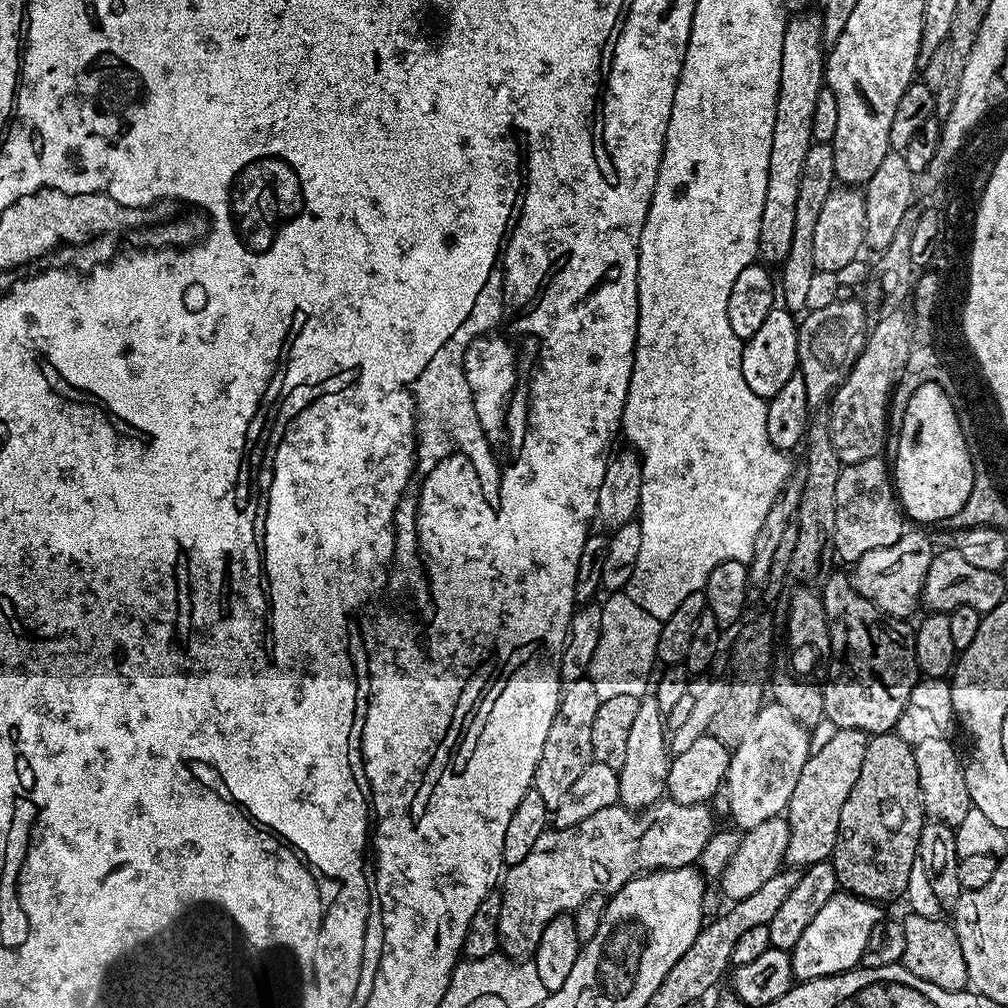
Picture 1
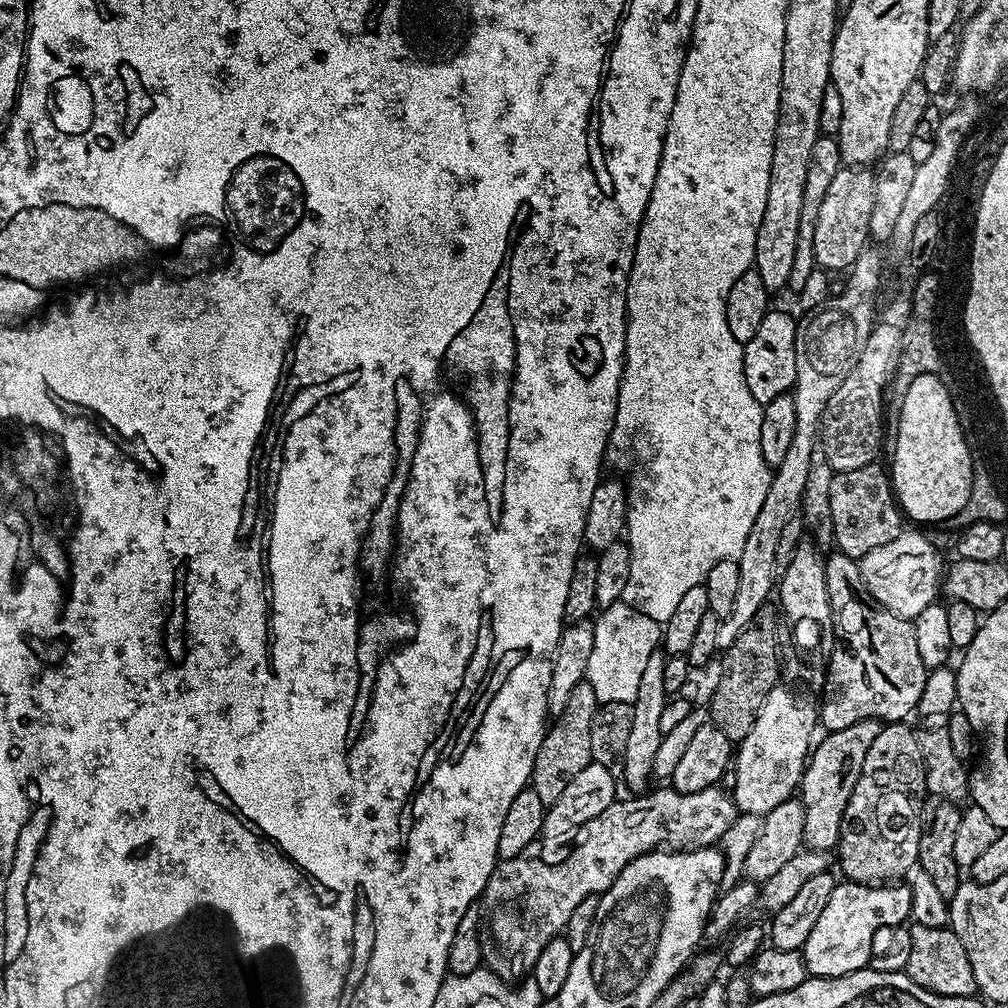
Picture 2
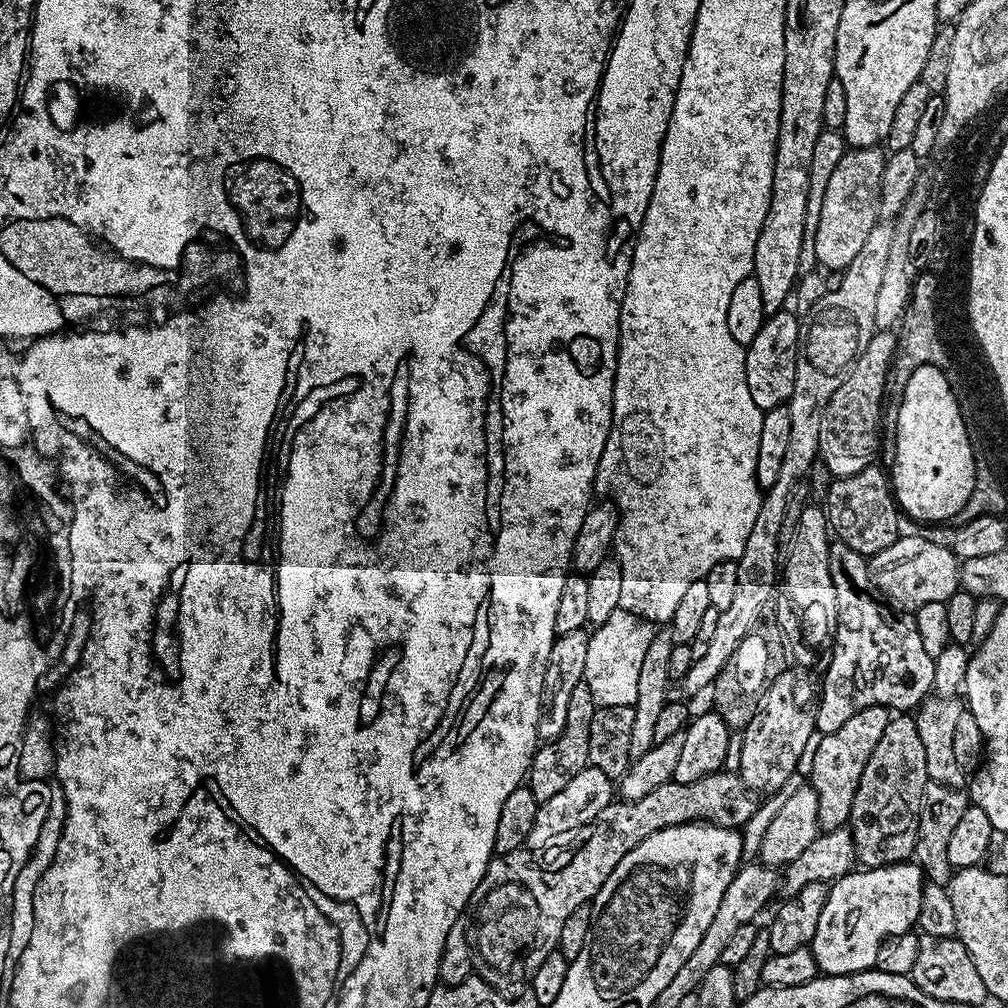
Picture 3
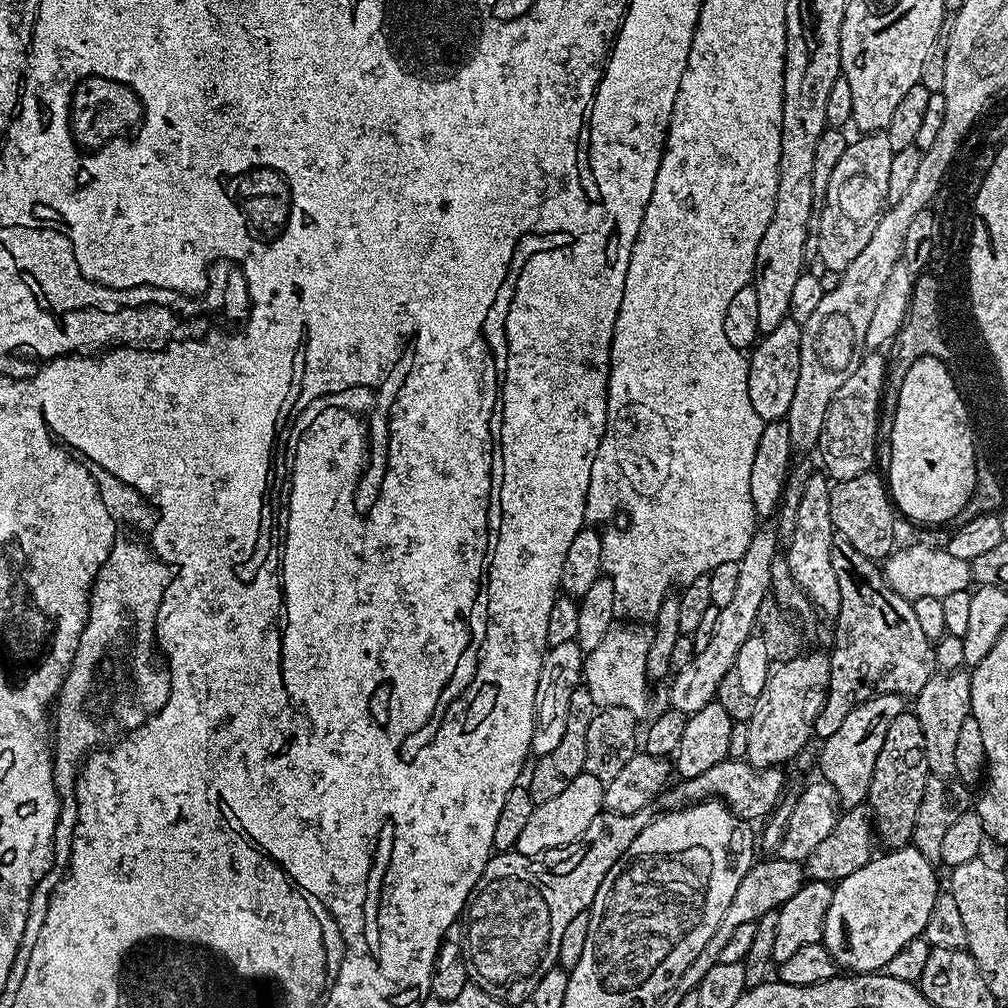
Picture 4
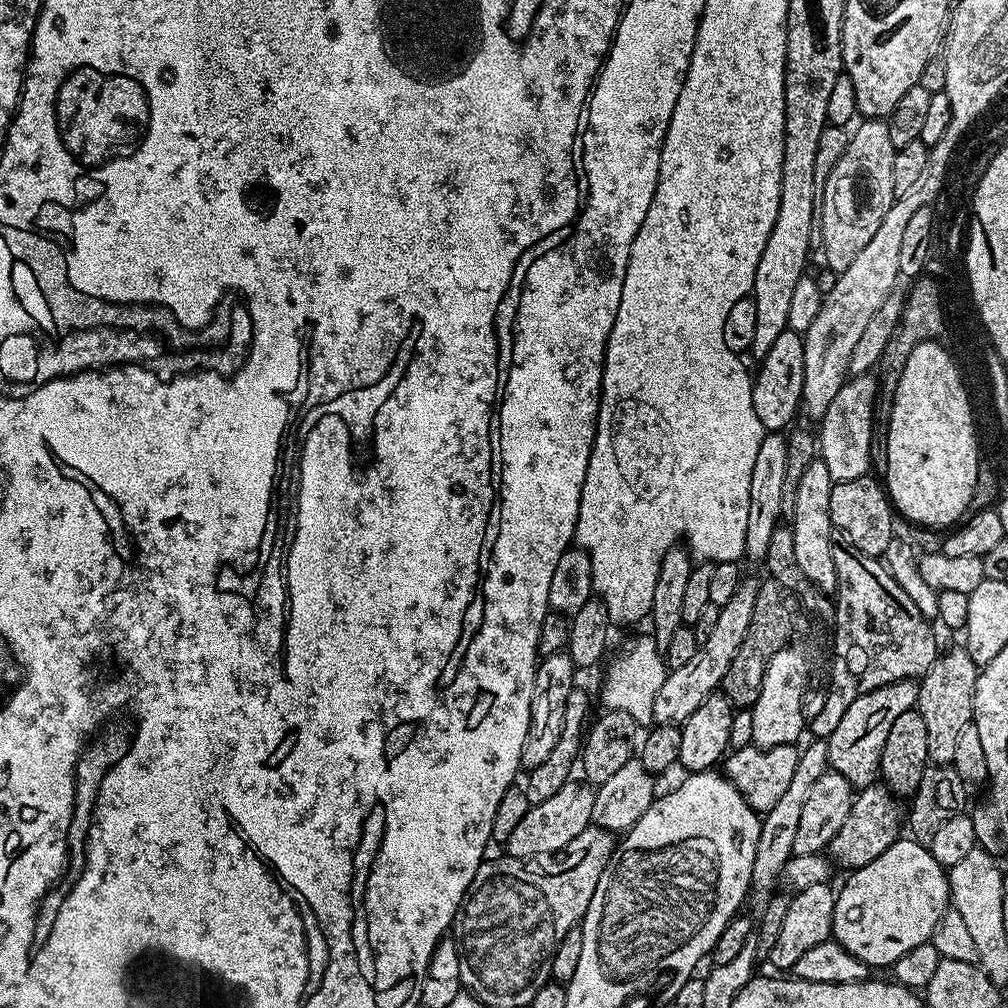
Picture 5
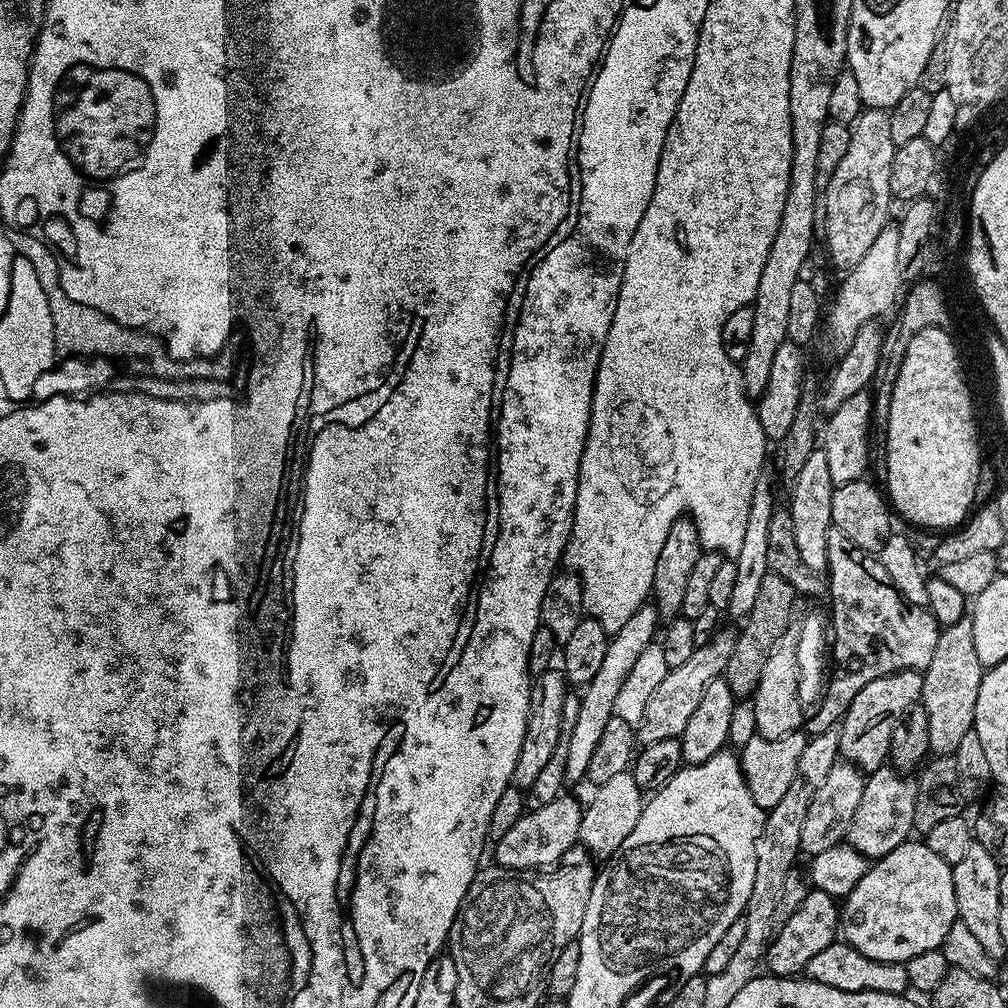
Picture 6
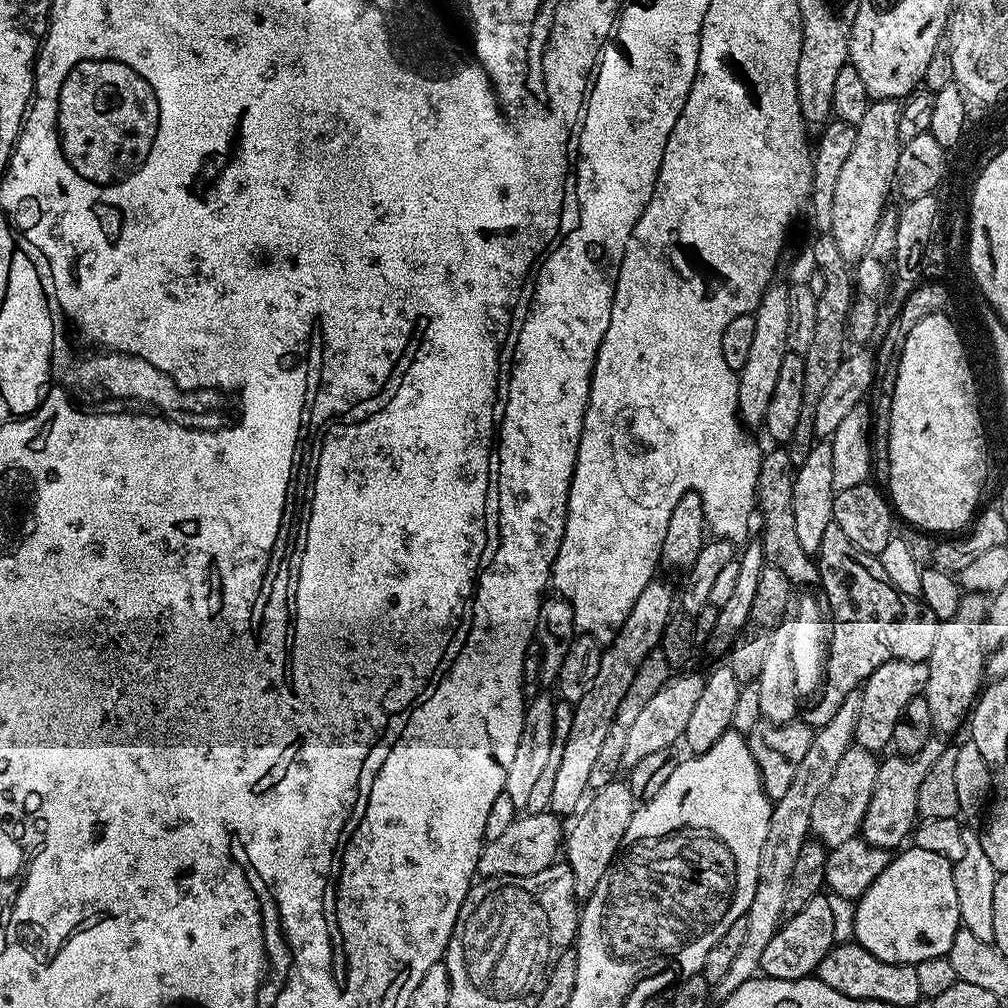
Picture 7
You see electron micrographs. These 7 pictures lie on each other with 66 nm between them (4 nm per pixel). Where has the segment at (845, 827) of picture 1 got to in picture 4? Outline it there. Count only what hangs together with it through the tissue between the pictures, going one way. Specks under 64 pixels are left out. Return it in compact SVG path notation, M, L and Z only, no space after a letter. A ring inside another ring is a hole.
M905 710L890 722L890 730L886 730L886 742L882 742L882 750L878 750L878 762L874 762L874 778L870 778L867 807L874 821L874 832L889 849L905 847L912 839L914 818L918 814L918 802L922 802L924 787L930 773L926 762L926 738L922 738L922 722L918 722L915 711Z

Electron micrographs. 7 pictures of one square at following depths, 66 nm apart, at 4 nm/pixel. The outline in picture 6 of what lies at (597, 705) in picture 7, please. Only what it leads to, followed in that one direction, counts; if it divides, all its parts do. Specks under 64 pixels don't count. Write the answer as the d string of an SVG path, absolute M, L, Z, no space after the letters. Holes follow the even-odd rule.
M645 602L635 614L627 621L622 630L618 630L609 639L606 658L602 658L602 667L598 674L588 684L583 685L579 693L580 705L578 706L578 719L574 722L574 730L570 733L570 746L566 746L566 781L583 781L587 774L587 767L594 750L601 741L605 732L606 722L610 721L616 711L618 702L618 690L626 682L630 670L634 670L634 662L642 658L642 650L646 650L654 643L658 636L658 629L662 621L656 613L656 606L651 602ZM657 627L657 630L656 630Z

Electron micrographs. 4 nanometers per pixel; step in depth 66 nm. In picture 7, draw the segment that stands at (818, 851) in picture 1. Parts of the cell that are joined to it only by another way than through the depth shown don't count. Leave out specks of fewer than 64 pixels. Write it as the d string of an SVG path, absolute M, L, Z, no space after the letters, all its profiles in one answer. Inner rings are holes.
M891 660L878 666L878 670L874 670L874 674L870 674L859 689L860 709L852 734L855 747L865 748L873 754L883 753L883 748L887 749L891 745L894 722L898 722L898 714L902 714L910 698L923 693L927 681L928 666L924 662Z

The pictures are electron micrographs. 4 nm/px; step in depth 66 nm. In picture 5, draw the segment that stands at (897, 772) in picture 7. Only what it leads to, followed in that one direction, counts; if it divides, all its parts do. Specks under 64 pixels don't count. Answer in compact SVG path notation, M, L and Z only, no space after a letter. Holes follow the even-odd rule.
M877 782L868 788L859 789L858 795L850 806L850 814L846 814L846 822L842 822L838 834L829 842L827 851L837 865L847 870L855 870L874 862L878 854L890 850L896 840L902 836L902 804L893 796L883 783Z

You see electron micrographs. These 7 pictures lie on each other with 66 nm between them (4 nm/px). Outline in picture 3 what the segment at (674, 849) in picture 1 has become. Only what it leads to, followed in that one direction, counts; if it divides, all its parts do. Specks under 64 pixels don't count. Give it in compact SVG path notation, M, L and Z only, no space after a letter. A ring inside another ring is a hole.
M721 770L706 774L706 778L698 778L698 782L678 782L671 779L668 783L658 786L658 790L650 790L646 798L621 799L608 804L602 814L598 814L589 824L574 833L570 840L572 845L557 856L537 854L527 847L505 856L493 855L486 874L474 890L470 901L470 916L472 912L473 918L476 919L474 952L478 959L474 968L480 979L485 980L498 994L509 998L529 991L538 966L546 962L551 952L557 951L566 918L570 918L572 911L589 903L592 897L598 894L600 884L610 878L610 870L614 870L614 866L618 866L618 862L622 862L622 858L626 858L626 854L630 854L630 850L634 850L638 842L650 838L650 834L658 830L679 824L707 822L723 828L743 829L743 824L750 823L756 812L756 800L757 797L748 791L748 787L734 772Z

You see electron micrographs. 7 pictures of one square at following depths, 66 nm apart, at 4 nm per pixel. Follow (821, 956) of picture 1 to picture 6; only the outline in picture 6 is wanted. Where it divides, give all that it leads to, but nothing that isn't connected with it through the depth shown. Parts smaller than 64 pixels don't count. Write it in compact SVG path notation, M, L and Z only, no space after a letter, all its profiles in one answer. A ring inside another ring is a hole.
M916 838L909 839L908 843L890 850L890 854L881 856L879 860L875 861L869 867L868 873L862 878L862 882L858 882L858 886L854 886L854 890L850 890L850 894L843 897L842 911L840 913L840 928L842 929L843 939L850 946L854 946L854 950L866 954L866 958L874 958L878 962L894 962L895 964L904 964L910 958L914 958L914 954L922 954L925 950L943 949L946 934L950 934L950 926L954 926L957 923L958 917L952 865L947 864L942 858L938 858L938 854L934 854L934 850L930 850L927 842L920 841L919 844Z

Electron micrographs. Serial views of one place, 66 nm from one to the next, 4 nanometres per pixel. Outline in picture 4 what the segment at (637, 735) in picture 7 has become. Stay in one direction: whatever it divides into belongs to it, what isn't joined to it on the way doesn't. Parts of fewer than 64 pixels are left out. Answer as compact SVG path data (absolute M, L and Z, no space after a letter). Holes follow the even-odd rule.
M757 527L750 538L750 546L746 546L746 554L742 554L738 562L738 586L730 598L730 603L719 608L718 622L714 622L714 634L710 634L710 643L707 644L706 650L697 652L690 666L682 666L671 677L672 689L668 692L667 702L671 707L677 708L679 712L691 714L716 700L716 691L722 678L726 678L726 674L736 664L737 656L741 655L743 648L740 647L754 636L758 606L762 606L762 602L769 599L772 591L770 566L774 566L777 554L775 527Z

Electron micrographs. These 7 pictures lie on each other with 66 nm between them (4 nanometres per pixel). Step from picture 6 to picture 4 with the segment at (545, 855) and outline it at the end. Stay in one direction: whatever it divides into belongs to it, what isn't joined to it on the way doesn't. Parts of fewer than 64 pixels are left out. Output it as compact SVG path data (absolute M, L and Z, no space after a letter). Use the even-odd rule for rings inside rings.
M583 771L578 778L574 778L574 782L570 782L570 786L566 786L566 790L550 798L550 802L535 805L522 834L518 834L515 851L521 852L524 856L536 858L544 854L540 852L548 852L551 848L567 849L575 845L586 830L586 826L594 822L599 812L605 811L604 786L604 782Z

